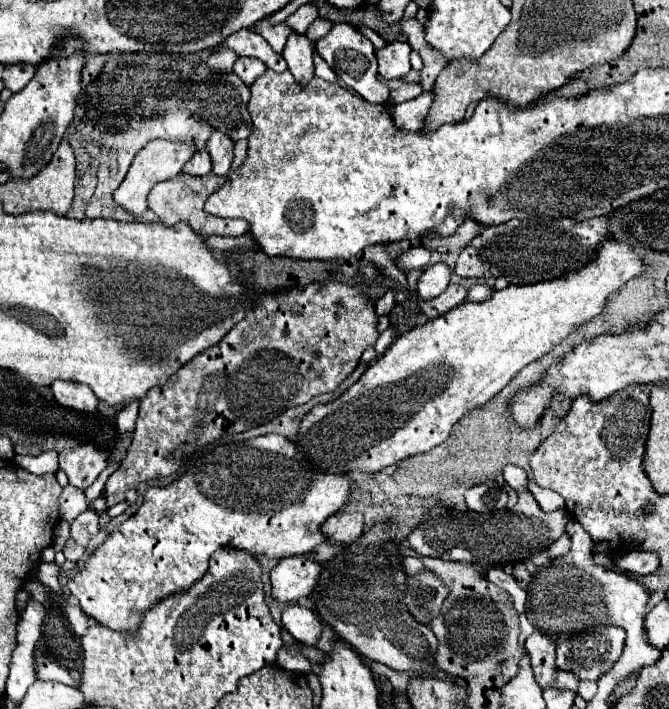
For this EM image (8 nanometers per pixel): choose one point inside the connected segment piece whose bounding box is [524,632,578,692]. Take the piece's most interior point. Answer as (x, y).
(542, 650)

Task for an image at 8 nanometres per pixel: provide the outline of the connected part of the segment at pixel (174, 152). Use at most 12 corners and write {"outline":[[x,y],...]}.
{"outline":[[148,142],[112,194],[126,212],[148,210],[156,182],[170,180],[194,144]]}

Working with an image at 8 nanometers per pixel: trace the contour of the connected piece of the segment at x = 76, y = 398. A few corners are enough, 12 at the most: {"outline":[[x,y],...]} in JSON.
{"outline":[[52,384],[56,402],[96,412],[98,400],[86,384]]}

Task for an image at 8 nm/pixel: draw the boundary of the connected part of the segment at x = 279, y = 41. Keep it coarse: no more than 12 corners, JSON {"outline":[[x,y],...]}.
{"outline":[[268,18],[254,26],[276,54],[294,32],[286,22],[272,24]]}

